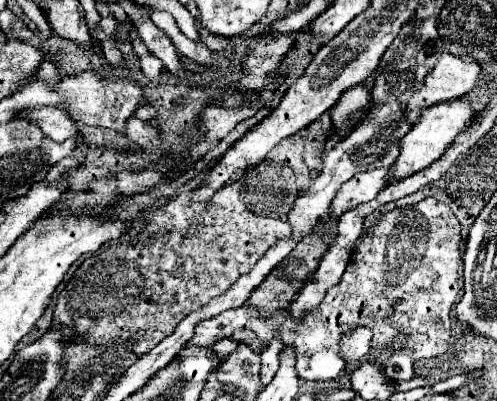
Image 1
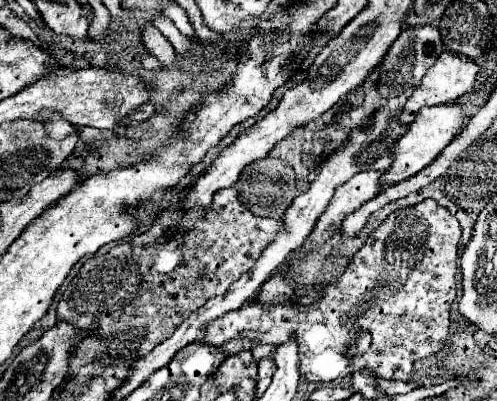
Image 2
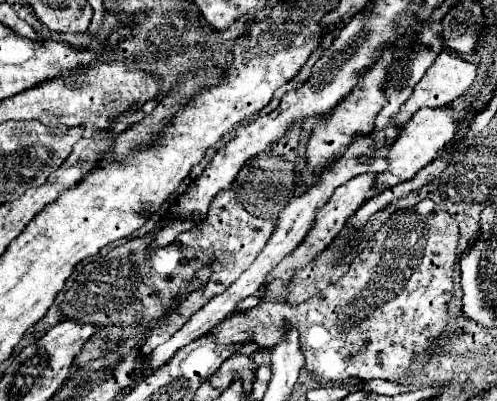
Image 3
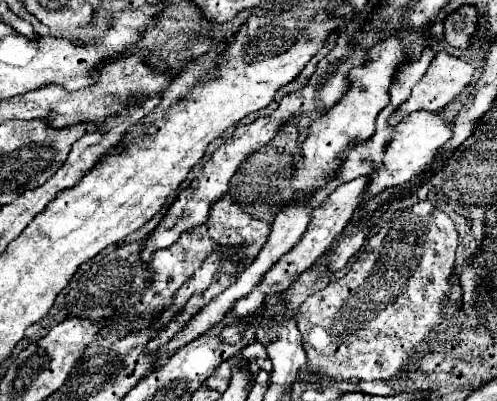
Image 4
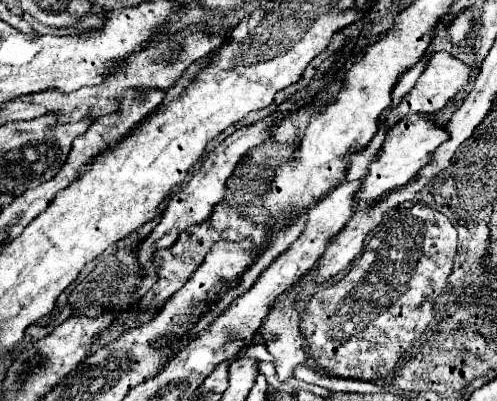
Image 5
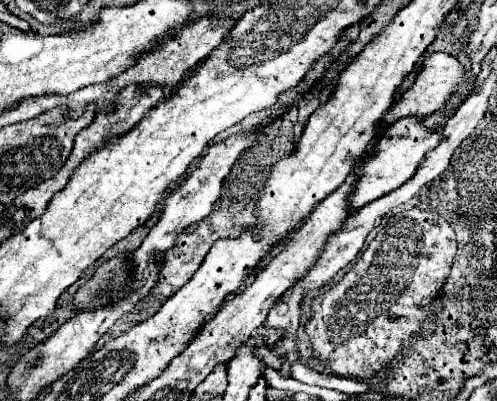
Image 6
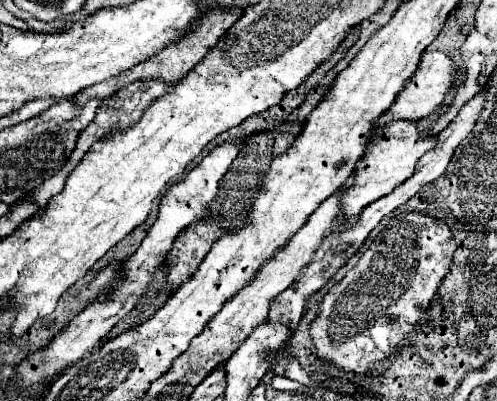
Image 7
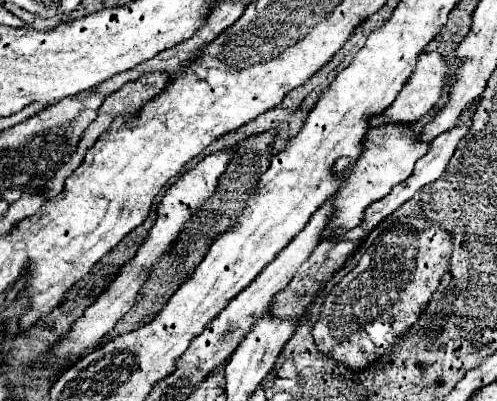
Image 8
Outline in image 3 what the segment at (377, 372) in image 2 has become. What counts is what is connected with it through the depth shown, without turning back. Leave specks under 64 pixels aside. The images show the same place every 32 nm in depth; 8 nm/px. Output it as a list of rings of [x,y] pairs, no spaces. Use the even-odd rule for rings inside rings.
[[[422,200],[412,208],[396,210],[394,214],[390,214],[388,222],[366,242],[364,250],[358,252],[348,272],[316,296],[308,298],[296,308],[288,302],[262,302],[260,308],[252,308],[248,316],[226,316],[210,332],[216,332],[218,344],[236,344],[252,334],[252,340],[260,346],[272,346],[280,342],[280,332],[284,332],[282,328],[296,324],[296,330],[300,332],[302,352],[306,356],[304,370],[310,378],[318,382],[342,382],[348,378],[382,378],[398,382],[410,374],[412,360],[428,352],[420,348],[424,344],[420,340],[424,336],[440,336],[444,330],[448,316],[446,310],[454,290],[452,276],[456,268],[458,238],[458,224],[452,220],[452,216],[436,208],[432,200]]]

